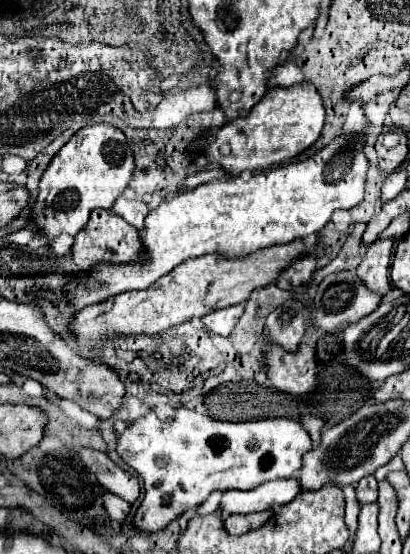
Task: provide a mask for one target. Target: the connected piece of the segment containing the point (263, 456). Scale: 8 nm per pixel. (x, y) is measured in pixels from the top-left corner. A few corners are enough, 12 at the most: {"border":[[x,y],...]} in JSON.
{"border":[[154,412],[118,438],[158,532],[212,490],[290,478],[300,422]]}

